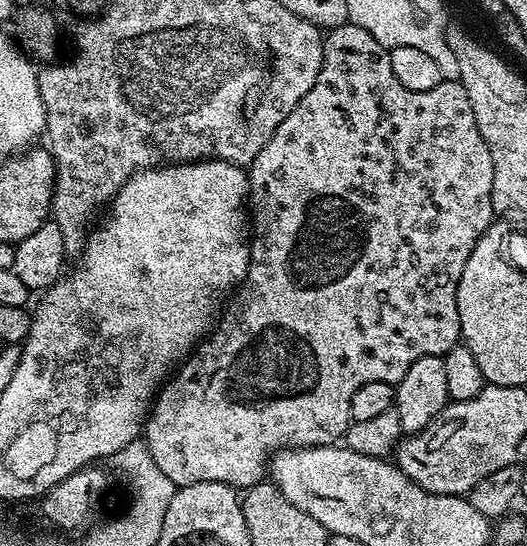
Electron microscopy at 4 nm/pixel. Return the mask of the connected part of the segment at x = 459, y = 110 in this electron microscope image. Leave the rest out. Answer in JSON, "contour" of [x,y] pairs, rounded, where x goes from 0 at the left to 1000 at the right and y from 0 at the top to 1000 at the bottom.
{"contour":[[[662,37],[649,48],[634,49],[619,64],[613,81],[613,123],[594,161],[586,161],[586,168],[579,168],[579,176],[571,176],[564,198],[556,198],[556,205],[548,205],[548,212],[541,212],[541,220],[533,220],[533,227],[518,242],[518,249],[503,264],[503,271],[495,271],[495,278],[488,278],[488,286],[472,306],[469,337],[472,342],[472,441],[476,447],[476,482],[469,493],[469,504],[457,511],[450,529],[425,559],[398,610],[370,636],[361,654],[309,701],[302,720],[294,723],[287,756],[281,758],[275,775],[275,808],[290,850],[298,850],[298,857],[306,857],[306,864],[313,864],[313,872],[321,872],[321,879],[334,894],[376,883],[417,883],[448,894],[484,890],[490,883],[501,881],[516,832],[564,817],[638,815],[657,797],[658,784],[668,775],[662,740],[670,733],[670,718],[677,718],[677,711],[710,700],[753,703],[769,689],[769,681],[776,681],[776,672],[787,661],[799,659],[799,652],[839,652],[850,648],[861,634],[873,632],[875,586],[867,571],[867,527],[875,513],[875,498],[882,498],[882,484],[890,476],[905,440],[913,440],[917,427],[935,410],[937,399],[932,397],[941,397],[943,392],[935,381],[935,286],[928,286],[928,264],[920,264],[920,256],[905,234],[905,220],[898,214],[898,190],[890,190],[890,176],[879,156],[867,147],[843,147],[837,154],[829,154],[829,161],[814,161],[814,168],[784,168],[776,161],[769,161],[769,154],[761,154],[761,147],[753,147],[753,139],[746,139],[746,117],[736,86],[708,73],[708,66],[700,66],[700,59],[693,59],[693,51],[672,48]]]}

